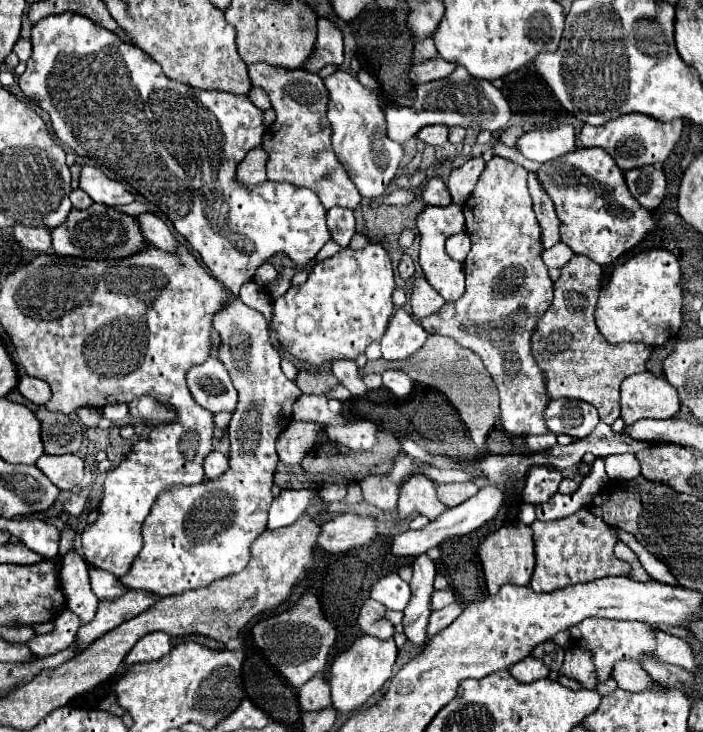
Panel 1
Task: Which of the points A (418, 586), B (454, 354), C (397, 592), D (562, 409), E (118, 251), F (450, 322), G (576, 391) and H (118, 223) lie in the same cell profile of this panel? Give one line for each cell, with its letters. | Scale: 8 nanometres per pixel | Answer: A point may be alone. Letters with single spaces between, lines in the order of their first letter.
A
B
C
D
E H
F
G

